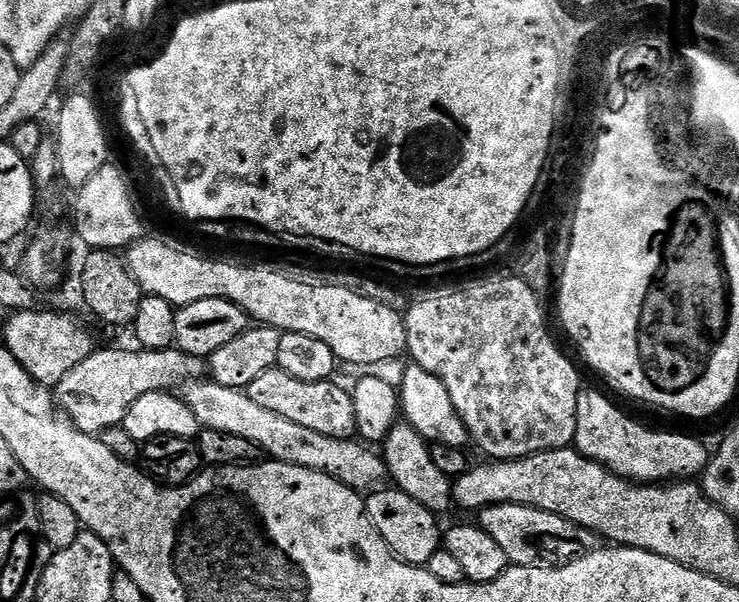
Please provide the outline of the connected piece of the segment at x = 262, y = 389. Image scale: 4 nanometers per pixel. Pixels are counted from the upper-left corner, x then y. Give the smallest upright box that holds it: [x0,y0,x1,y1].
[247,368,357,440]

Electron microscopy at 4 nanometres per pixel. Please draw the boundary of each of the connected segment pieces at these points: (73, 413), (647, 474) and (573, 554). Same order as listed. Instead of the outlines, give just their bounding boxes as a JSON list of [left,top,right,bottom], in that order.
[[54,346,206,436],[574,390,710,484],[478,504,597,568]]

